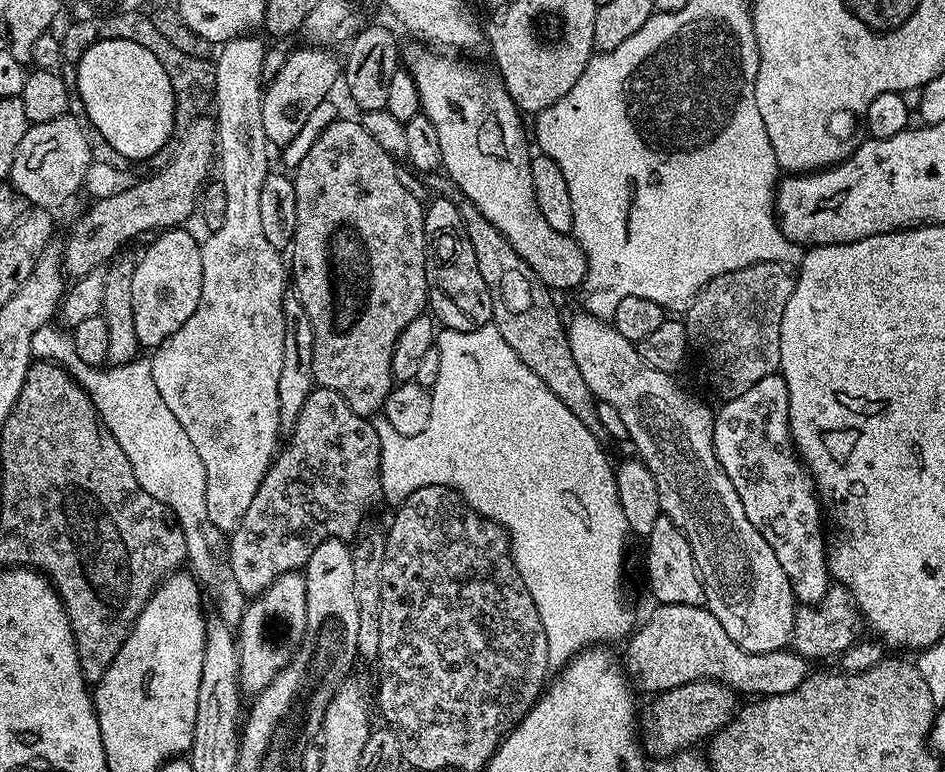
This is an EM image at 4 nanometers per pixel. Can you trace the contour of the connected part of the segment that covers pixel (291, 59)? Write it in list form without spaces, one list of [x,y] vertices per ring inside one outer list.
[[[300,46],[300,49],[289,51],[288,58],[282,70],[278,70],[276,76],[271,77],[267,81],[264,89],[264,97],[262,98],[262,130],[266,130],[266,138],[268,139],[269,145],[272,146],[283,146],[294,142],[294,138],[297,137],[298,133],[302,130],[302,125],[305,124],[306,118],[310,118],[310,113],[315,110],[321,102],[329,99],[332,87],[335,86],[336,80],[341,79],[342,76],[342,64],[338,59],[328,53],[320,46]]]

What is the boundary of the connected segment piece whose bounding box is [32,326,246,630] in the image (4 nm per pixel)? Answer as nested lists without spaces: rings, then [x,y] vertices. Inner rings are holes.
[[[39,328],[34,334],[33,357],[44,362],[59,362],[87,392],[100,421],[108,427],[110,434],[114,434],[126,458],[130,458],[138,486],[176,515],[186,538],[187,567],[207,593],[209,590],[212,594],[216,602],[215,613],[220,615],[228,628],[239,629],[246,597],[242,590],[238,590],[238,582],[234,582],[234,574],[230,570],[225,533],[220,532],[218,526],[210,522],[210,514],[206,514],[206,466],[202,466],[202,458],[198,458],[194,442],[190,442],[186,430],[182,430],[182,422],[178,422],[178,418],[174,418],[173,412],[166,407],[166,402],[162,402],[158,386],[154,386],[151,359],[137,358],[129,364],[91,368],[82,362],[82,358],[78,358],[76,349],[65,337],[63,340],[54,328]]]

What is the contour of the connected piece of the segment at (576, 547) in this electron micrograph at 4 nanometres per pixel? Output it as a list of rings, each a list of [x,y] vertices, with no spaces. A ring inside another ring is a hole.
[[[489,322],[469,332],[453,332],[444,330],[436,337],[435,348],[439,350],[438,380],[430,389],[432,405],[430,406],[430,422],[422,434],[403,436],[394,430],[383,419],[372,420],[374,430],[380,443],[380,491],[383,503],[395,505],[404,500],[414,490],[422,490],[426,486],[446,486],[453,488],[463,500],[474,509],[479,516],[485,516],[495,524],[504,527],[512,546],[512,561],[526,586],[530,590],[530,598],[534,598],[534,606],[538,610],[538,618],[542,618],[542,626],[548,639],[548,667],[559,670],[568,664],[580,652],[587,648],[611,645],[611,640],[623,641],[633,631],[632,616],[624,605],[624,596],[620,593],[620,579],[624,576],[624,547],[628,544],[630,533],[626,514],[620,505],[616,493],[616,474],[613,465],[608,465],[604,452],[600,449],[598,436],[587,429],[547,388],[546,382],[534,374],[529,366],[523,364],[518,354],[506,344],[495,324]]]

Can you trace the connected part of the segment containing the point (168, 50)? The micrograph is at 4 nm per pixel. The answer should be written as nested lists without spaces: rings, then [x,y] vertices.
[[[119,10],[113,16],[100,16],[94,14],[88,20],[76,20],[67,26],[62,32],[64,45],[64,64],[75,66],[79,64],[82,54],[91,44],[98,40],[125,40],[126,42],[138,42],[138,46],[146,46],[158,62],[170,74],[170,86],[174,90],[174,102],[176,103],[176,123],[180,126],[193,124],[195,120],[205,115],[213,107],[216,99],[216,69],[211,59],[191,57],[182,53],[154,26],[151,15],[144,10]]]

